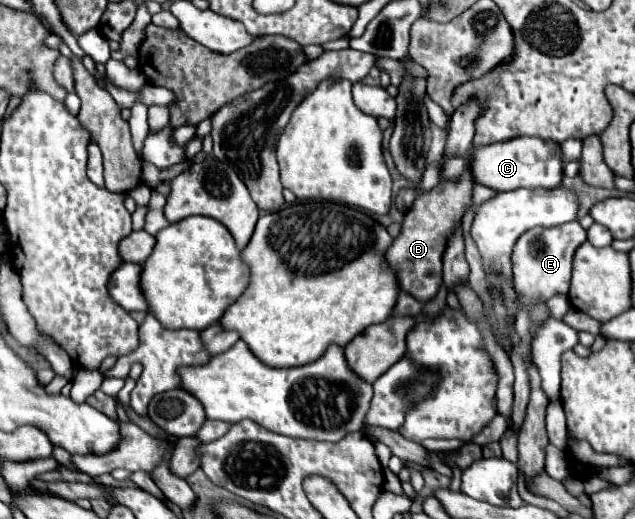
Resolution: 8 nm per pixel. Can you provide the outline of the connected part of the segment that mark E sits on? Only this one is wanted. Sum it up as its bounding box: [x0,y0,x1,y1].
[513,221,587,305]

